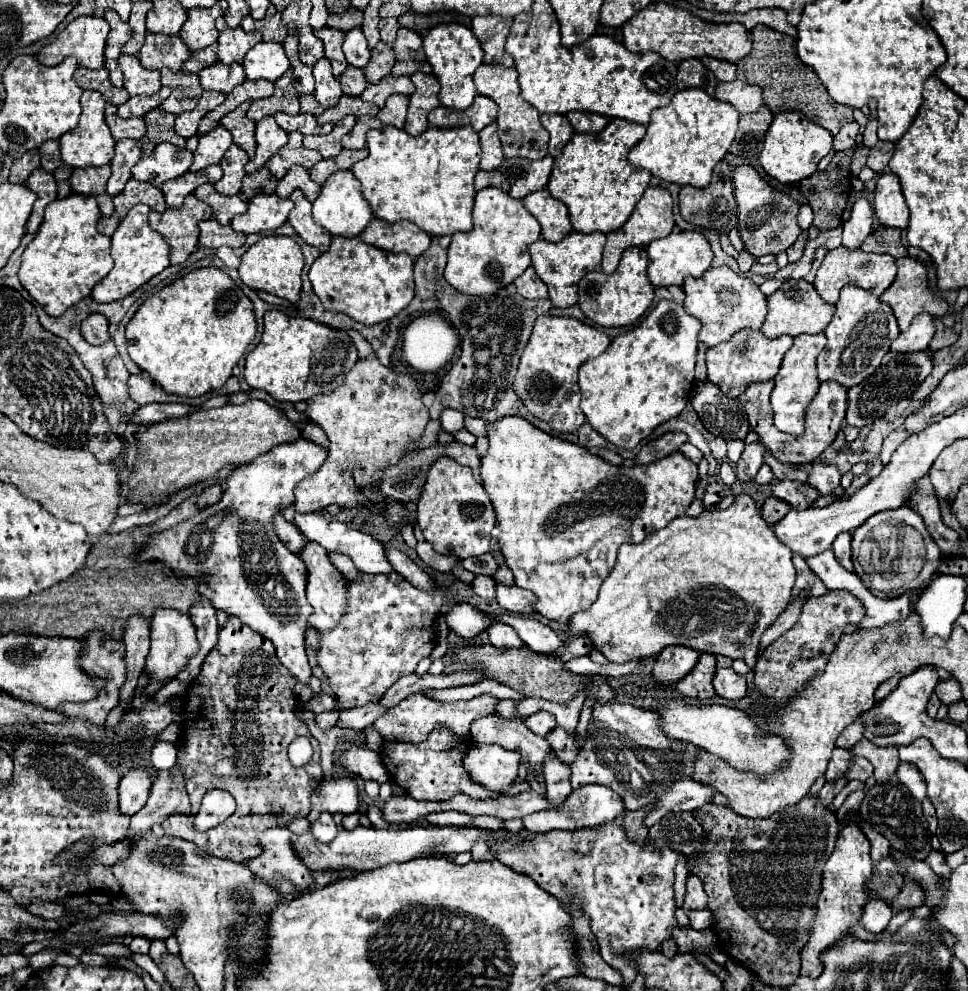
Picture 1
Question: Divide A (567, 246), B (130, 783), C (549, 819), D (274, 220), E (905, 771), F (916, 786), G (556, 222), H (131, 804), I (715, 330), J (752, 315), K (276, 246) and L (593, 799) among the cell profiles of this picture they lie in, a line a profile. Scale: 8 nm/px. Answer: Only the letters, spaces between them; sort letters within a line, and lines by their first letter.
A
B H
C L
D
E F
G
I J
K

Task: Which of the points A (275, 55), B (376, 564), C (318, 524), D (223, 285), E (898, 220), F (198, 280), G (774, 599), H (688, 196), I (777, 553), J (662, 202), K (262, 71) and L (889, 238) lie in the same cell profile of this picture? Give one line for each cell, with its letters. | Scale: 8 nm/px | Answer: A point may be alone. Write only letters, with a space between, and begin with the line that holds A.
A K
B C
D F
E
G I
H
J
L

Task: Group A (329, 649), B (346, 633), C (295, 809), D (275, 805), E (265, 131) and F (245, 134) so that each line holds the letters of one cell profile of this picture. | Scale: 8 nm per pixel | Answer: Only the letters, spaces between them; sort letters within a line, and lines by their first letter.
A B
C D
E
F

